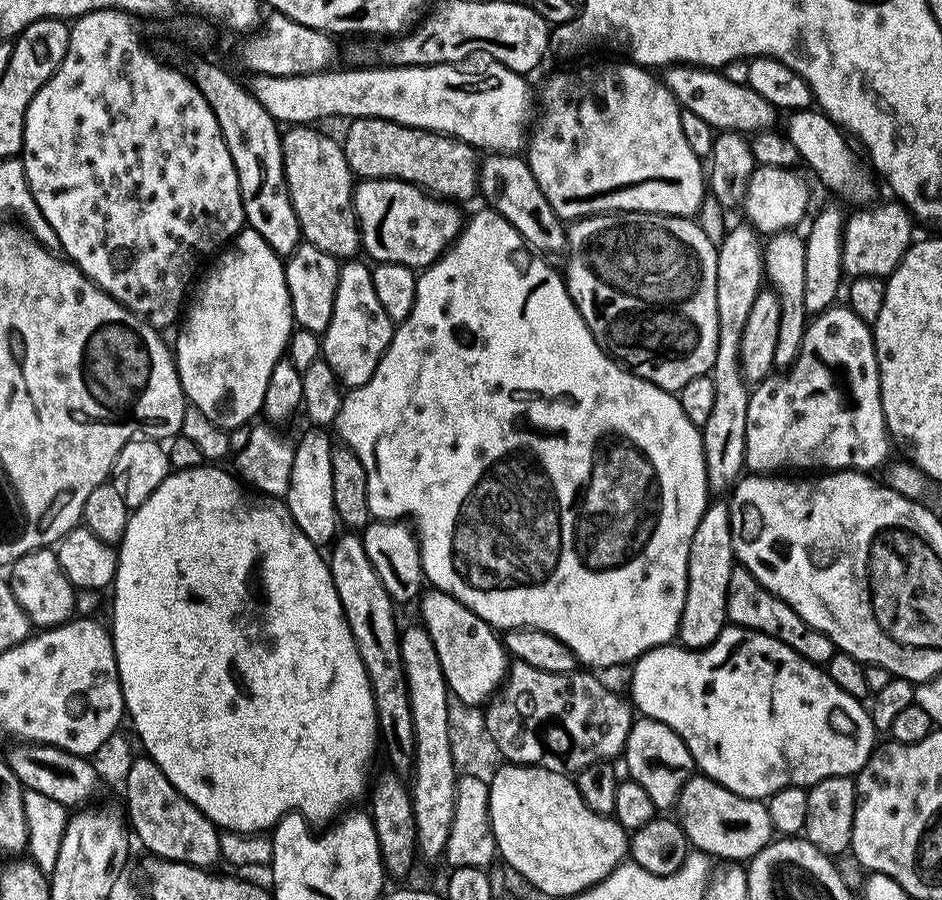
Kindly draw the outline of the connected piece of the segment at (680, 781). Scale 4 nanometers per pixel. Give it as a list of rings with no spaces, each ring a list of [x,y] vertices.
[[[649,716],[633,719],[622,753],[623,760],[628,767],[627,775],[634,782],[638,782],[638,786],[642,786],[646,794],[650,794],[650,802],[654,802],[658,810],[675,809],[680,787],[694,775],[692,755],[686,742],[682,742],[682,738],[678,738],[678,734],[670,730],[666,722],[658,722]]]

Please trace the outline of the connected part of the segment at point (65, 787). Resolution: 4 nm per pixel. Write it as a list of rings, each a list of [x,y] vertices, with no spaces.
[[[20,742],[6,753],[10,770],[18,778],[18,782],[29,792],[46,794],[46,798],[54,798],[54,802],[62,802],[69,810],[79,809],[87,805],[102,788],[102,781],[95,772],[93,761],[86,756],[75,756],[61,748],[49,744]]]

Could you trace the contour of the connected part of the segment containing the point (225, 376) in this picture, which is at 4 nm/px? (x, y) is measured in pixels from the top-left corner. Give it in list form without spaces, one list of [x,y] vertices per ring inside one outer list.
[[[247,226],[241,227],[215,257],[214,263],[216,265],[205,274],[200,289],[198,284],[183,313],[184,329],[177,334],[176,344],[174,340],[174,355],[178,378],[189,405],[202,410],[202,414],[218,427],[231,430],[245,427],[261,415],[266,382],[270,382],[274,366],[285,355],[294,331],[294,321],[284,277],[284,260],[268,245],[266,238],[262,238],[262,234]]]

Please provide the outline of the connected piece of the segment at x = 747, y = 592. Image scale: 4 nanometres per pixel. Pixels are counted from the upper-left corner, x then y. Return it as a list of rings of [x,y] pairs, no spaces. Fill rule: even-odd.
[[[742,566],[733,567],[732,573],[730,574],[730,590],[728,591],[726,611],[728,612],[728,620],[731,621],[735,627],[749,628],[755,632],[766,634],[770,638],[778,638],[778,642],[790,646],[802,658],[806,658],[812,664],[826,666],[830,662],[832,655],[838,650],[836,644],[829,636],[822,634],[814,626],[807,624],[786,601],[775,596],[770,590],[766,590],[762,586],[762,582],[758,582],[758,578],[754,578],[754,574],[750,574],[750,570],[746,570]]]

